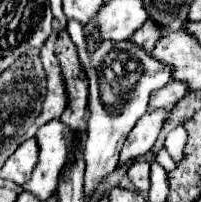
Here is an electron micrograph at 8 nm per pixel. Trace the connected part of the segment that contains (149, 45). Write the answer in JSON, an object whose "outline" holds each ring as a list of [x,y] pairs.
{"outline":[[[146,20],[146,22],[134,32],[134,36],[132,36],[130,40],[132,40],[134,44],[142,46],[146,52],[152,52],[154,46],[156,46],[156,42],[162,38],[162,34],[164,34],[164,28],[162,28],[160,24],[156,24],[154,20]]]}

